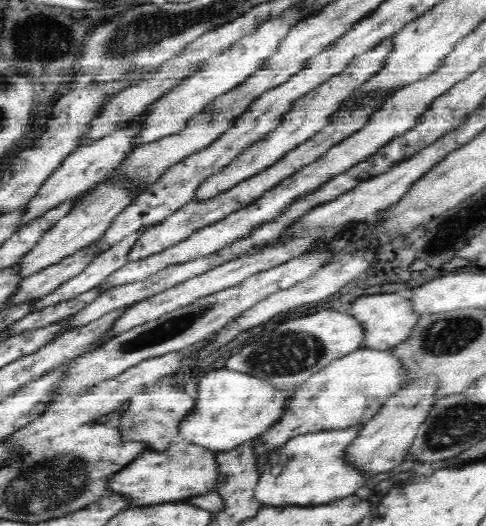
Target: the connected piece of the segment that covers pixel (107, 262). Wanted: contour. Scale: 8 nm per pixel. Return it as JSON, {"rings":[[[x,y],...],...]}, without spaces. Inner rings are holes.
{"rings":[[[139,227],[135,232],[123,237],[123,240],[103,251],[102,254],[97,254],[83,272],[80,272],[71,280],[67,280],[47,296],[42,296],[37,302],[34,302],[29,313],[61,301],[71,300],[82,292],[101,285],[113,272],[117,272],[119,268],[123,268],[128,263],[127,256],[130,256],[131,248],[147,230],[149,228]]]}

